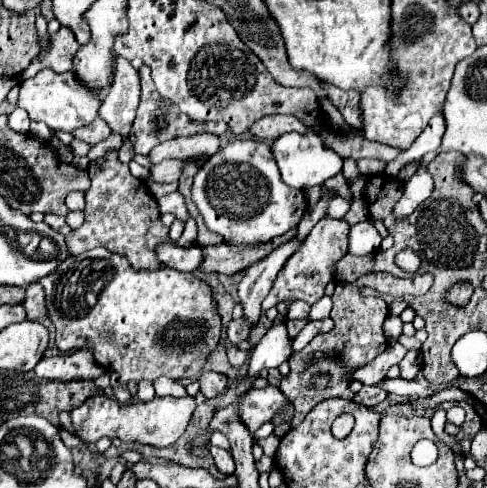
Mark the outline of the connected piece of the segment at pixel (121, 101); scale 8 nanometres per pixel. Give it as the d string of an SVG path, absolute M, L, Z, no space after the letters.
M115 54L111 86L103 98L99 116L105 118L105 122L109 122L109 126L121 134L123 146L119 150L119 160L123 164L129 164L135 156L133 144L129 144L129 130L135 118L137 104L139 104L137 70L131 66L129 60Z

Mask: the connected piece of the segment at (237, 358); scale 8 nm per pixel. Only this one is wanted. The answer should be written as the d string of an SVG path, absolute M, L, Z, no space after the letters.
M226 340L225 346L230 364L234 368L241 367L245 362L245 360L247 359L247 355L249 355L249 351L243 351L238 349L233 344L231 344L229 340Z

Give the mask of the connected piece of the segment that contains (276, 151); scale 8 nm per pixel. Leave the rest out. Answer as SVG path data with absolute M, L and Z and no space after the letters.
M297 132L283 134L281 138L277 138L273 142L271 152L273 152L275 162L279 166L283 182L291 188L297 188L297 190L307 190L315 184L323 184L327 178L335 176L343 166L343 158L335 150L329 150L321 142L321 136L309 134L309 132L307 134L297 134Z

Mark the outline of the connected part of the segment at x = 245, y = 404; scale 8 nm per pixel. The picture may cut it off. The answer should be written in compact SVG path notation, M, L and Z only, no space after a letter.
M273 384L265 388L253 388L239 404L239 418L251 432L255 432L261 424L281 414L287 404L291 404L291 400Z

